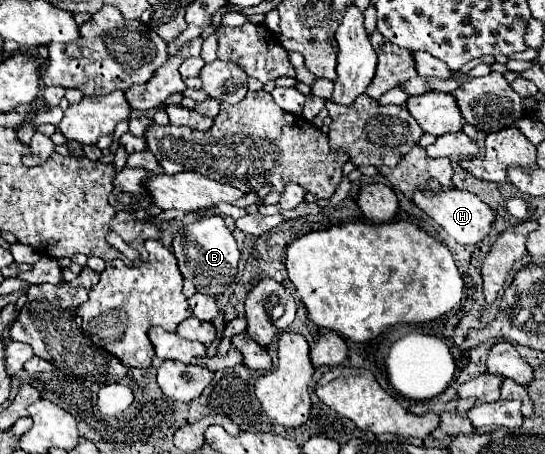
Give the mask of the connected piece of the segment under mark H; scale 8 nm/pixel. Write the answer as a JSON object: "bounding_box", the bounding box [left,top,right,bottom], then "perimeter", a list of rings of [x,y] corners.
{"bounding_box":[414,190,496,246],"perimeter":[[[450,190],[450,192],[436,192],[436,194],[414,192],[414,204],[420,210],[424,210],[432,220],[436,220],[458,244],[478,246],[490,234],[490,228],[496,218],[486,202],[482,202],[478,196],[466,190]]]}

